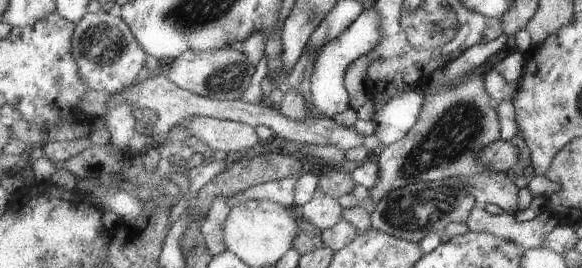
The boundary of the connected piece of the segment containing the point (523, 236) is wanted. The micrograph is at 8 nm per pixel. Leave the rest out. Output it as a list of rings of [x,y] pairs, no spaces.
[[[485,204],[474,206],[472,216],[468,216],[467,227],[474,232],[488,232],[514,242],[521,250],[542,248],[546,236],[560,224],[559,219],[544,208],[530,221],[518,221],[513,214],[492,215],[486,212]]]

